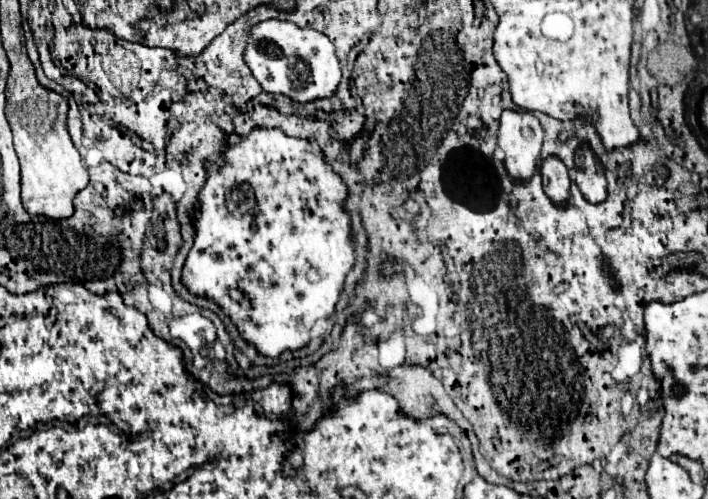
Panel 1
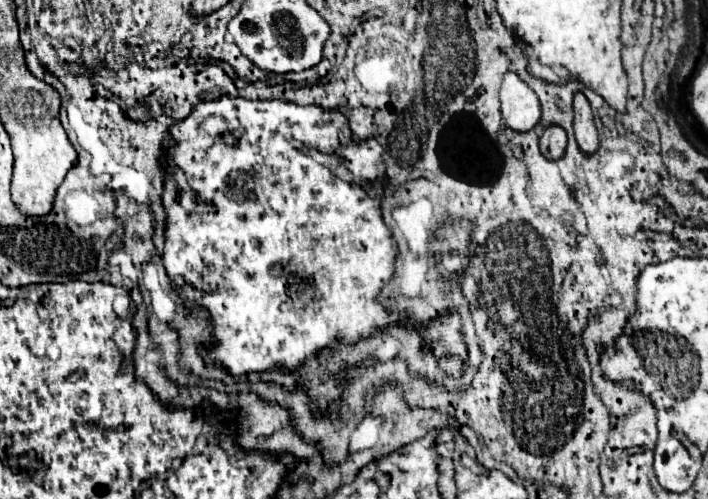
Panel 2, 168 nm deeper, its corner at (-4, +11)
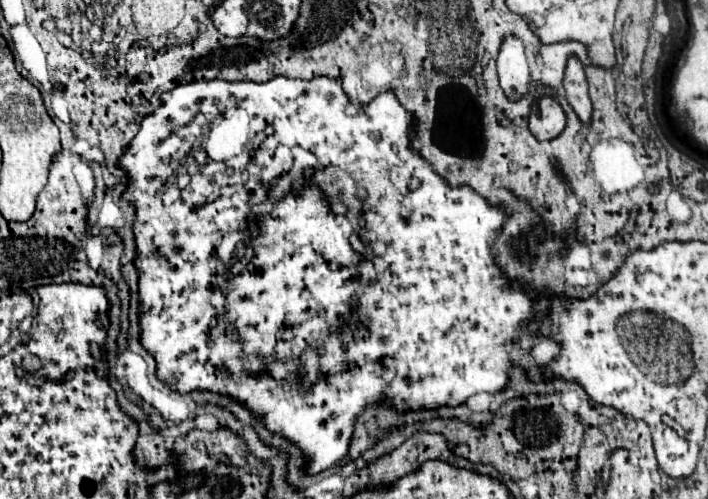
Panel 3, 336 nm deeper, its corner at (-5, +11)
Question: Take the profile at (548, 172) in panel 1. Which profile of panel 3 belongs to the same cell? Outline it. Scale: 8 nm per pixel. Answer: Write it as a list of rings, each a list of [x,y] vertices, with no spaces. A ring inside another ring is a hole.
[[[541,98],[531,106],[529,130],[537,140],[553,140],[565,130],[565,114],[551,98]]]

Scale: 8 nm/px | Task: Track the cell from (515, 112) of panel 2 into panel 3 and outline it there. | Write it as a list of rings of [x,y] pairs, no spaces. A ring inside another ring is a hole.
[[[515,36],[505,38],[497,58],[497,72],[499,72],[501,88],[509,100],[517,102],[529,92],[531,74],[523,54],[523,44],[519,38]]]

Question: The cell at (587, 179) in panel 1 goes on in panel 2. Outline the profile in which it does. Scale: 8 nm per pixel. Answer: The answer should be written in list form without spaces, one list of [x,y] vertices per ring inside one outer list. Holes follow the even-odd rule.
[[[582,92],[574,94],[574,134],[580,150],[592,154],[598,150],[600,140],[598,140],[598,130],[594,124],[594,114],[590,108],[590,102]]]

